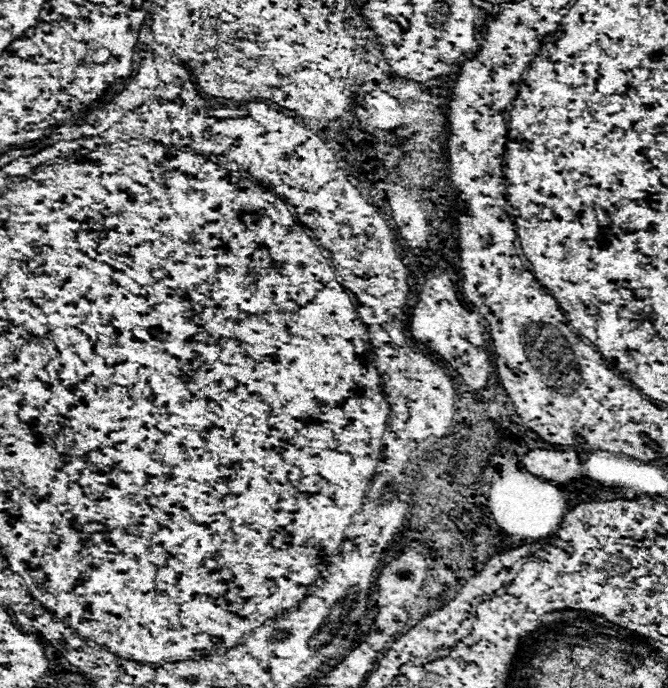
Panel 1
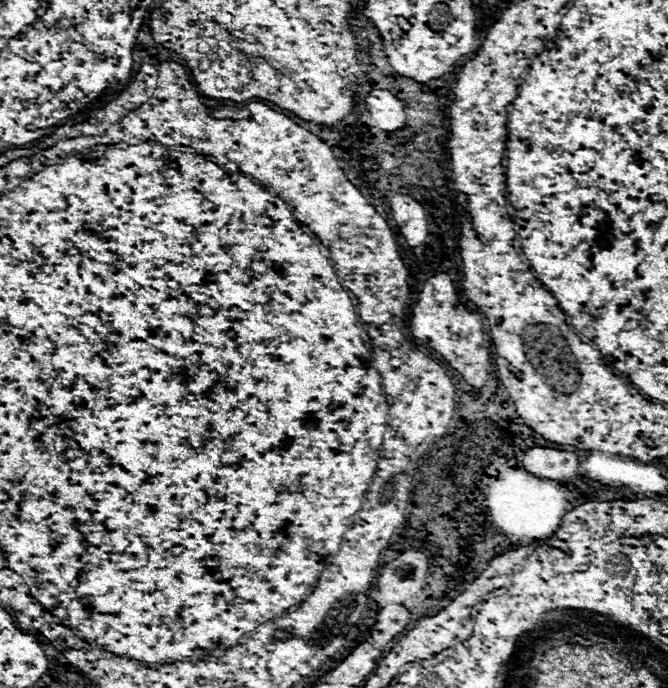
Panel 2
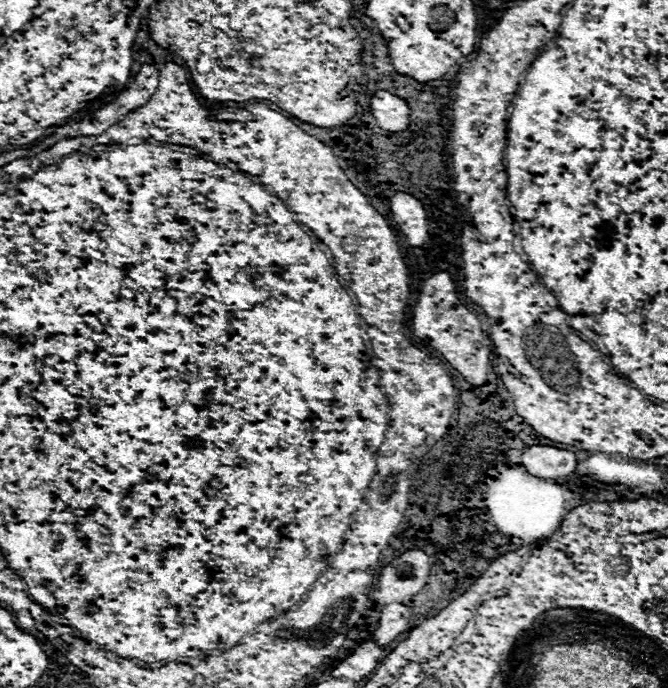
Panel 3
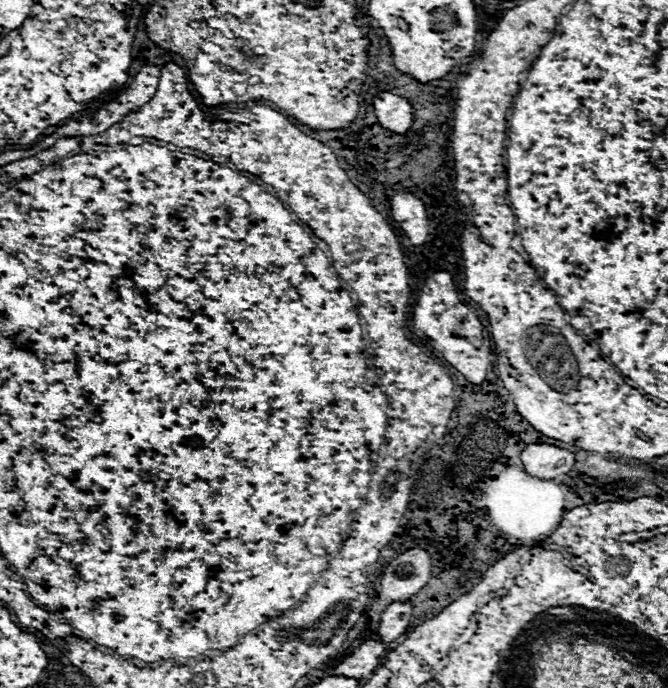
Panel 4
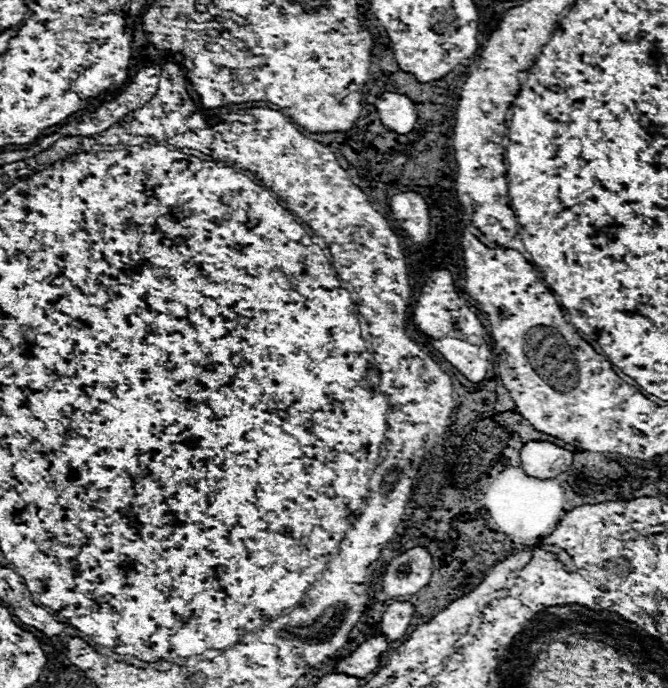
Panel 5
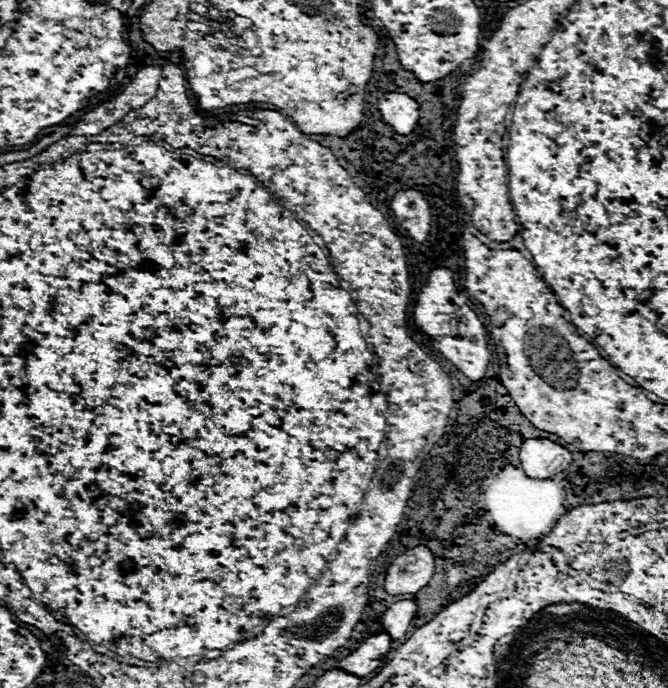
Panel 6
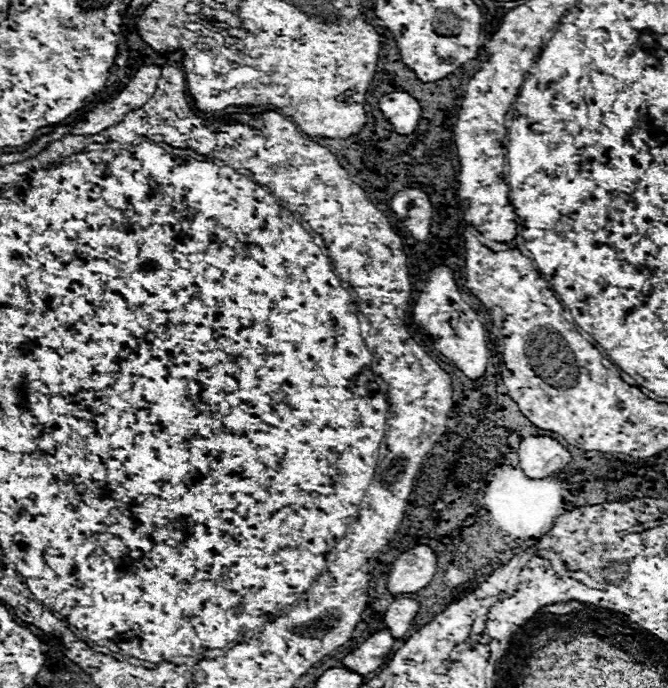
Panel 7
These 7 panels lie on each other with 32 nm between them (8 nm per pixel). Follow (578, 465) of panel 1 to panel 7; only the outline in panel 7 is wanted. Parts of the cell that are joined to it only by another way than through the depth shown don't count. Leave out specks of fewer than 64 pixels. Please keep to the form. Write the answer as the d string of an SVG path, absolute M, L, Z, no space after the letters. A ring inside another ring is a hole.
M528 436L518 448L520 468L530 478L546 478L570 462L570 452L550 436Z

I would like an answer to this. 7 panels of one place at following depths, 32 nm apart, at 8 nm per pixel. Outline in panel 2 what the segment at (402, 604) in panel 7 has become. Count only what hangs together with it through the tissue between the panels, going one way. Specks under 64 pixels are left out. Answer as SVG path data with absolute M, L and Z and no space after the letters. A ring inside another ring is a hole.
M390 604L386 608L382 608L378 622L370 634L370 642L376 648L386 648L398 634L406 632L410 622L410 612L408 608L400 606L400 604Z

